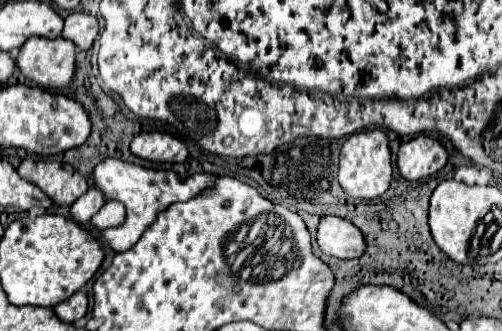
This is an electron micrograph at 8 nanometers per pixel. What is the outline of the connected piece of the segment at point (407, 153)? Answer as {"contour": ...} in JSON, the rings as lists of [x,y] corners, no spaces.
{"contour":[[[418,136],[400,146],[396,164],[404,180],[420,180],[444,168],[446,160],[448,154],[438,140]]]}

